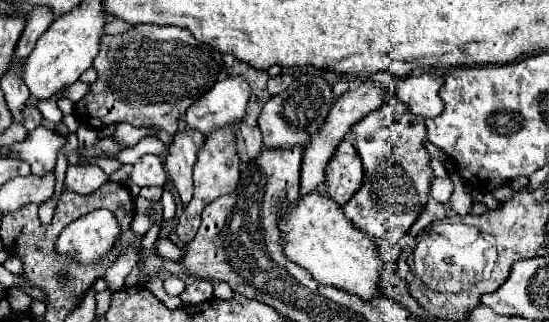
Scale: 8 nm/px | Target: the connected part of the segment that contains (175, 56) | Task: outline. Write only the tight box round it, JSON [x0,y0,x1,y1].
[73,25,223,133]

